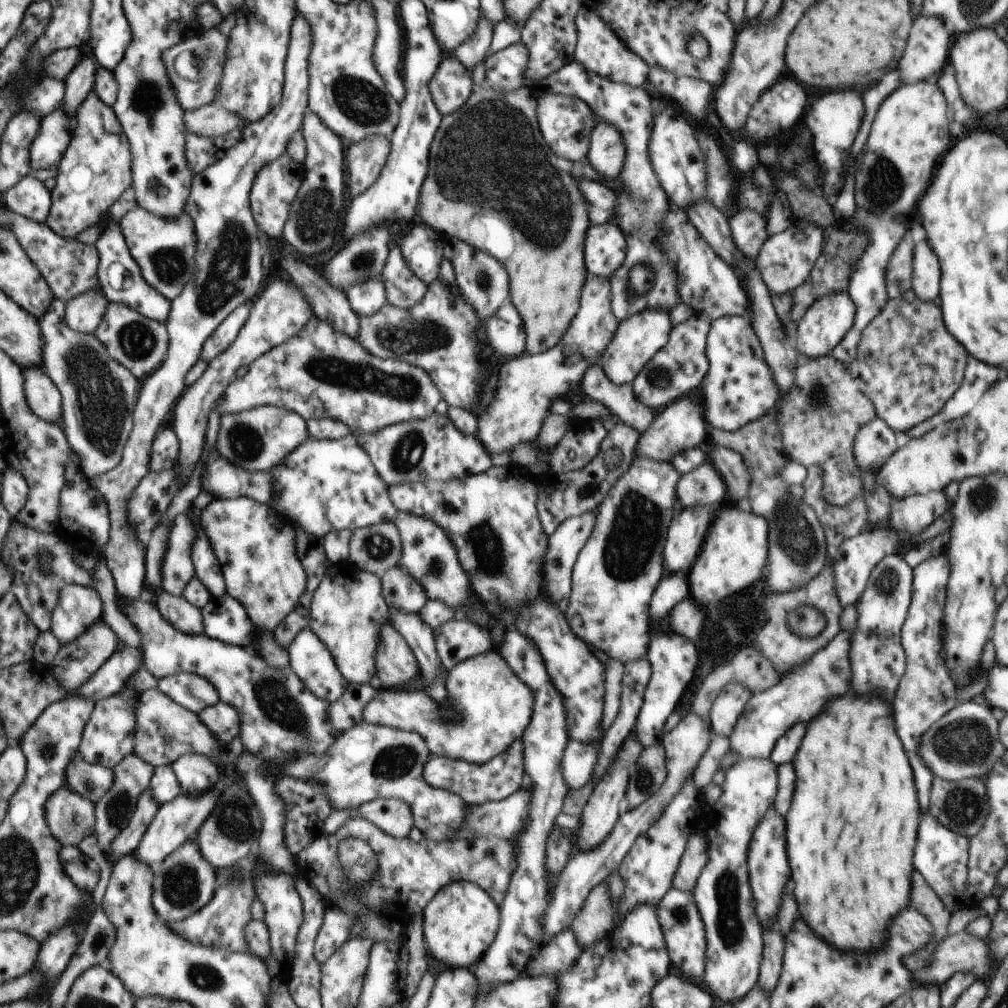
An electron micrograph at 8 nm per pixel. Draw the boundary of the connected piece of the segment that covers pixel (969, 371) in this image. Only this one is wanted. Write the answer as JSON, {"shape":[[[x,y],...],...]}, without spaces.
{"shape":[[[969,354],[960,388],[950,397],[950,400],[946,401],[940,412],[912,427],[906,434],[911,438],[919,437],[936,426],[962,418],[982,398],[982,394],[988,390],[988,386],[992,386],[996,380],[998,380],[998,368]]]}

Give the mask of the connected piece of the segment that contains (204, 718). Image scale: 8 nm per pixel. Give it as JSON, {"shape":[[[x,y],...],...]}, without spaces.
{"shape":[[[219,700],[215,705],[202,709],[198,716],[201,717],[201,721],[209,728],[213,736],[222,742],[228,744],[238,738],[241,717],[233,705]]]}

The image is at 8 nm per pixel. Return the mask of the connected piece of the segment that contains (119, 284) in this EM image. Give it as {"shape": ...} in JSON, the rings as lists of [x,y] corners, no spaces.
{"shape":[[[104,214],[100,224],[103,225],[104,232],[95,246],[100,253],[101,289],[110,302],[129,305],[130,308],[137,309],[142,316],[165,323],[169,318],[170,310],[172,310],[172,301],[168,300],[158,289],[150,286],[145,277],[142,276],[139,264],[131,256],[131,250],[119,222],[109,219],[109,216]]]}

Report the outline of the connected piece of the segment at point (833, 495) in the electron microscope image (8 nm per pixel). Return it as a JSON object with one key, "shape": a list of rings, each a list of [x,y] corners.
{"shape":[[[799,354],[799,366],[795,372],[795,386],[780,399],[778,404],[778,422],[782,438],[783,452],[789,461],[803,464],[806,468],[810,465],[818,465],[823,468],[824,498],[833,505],[839,507],[849,503],[852,499],[862,497],[867,504],[869,522],[872,527],[883,525],[891,516],[892,502],[894,498],[882,489],[878,484],[874,489],[866,489],[863,475],[853,455],[853,442],[857,432],[866,424],[870,424],[877,417],[874,403],[860,390],[858,390],[853,377],[848,372],[848,365],[838,362],[831,355],[811,359]]]}

